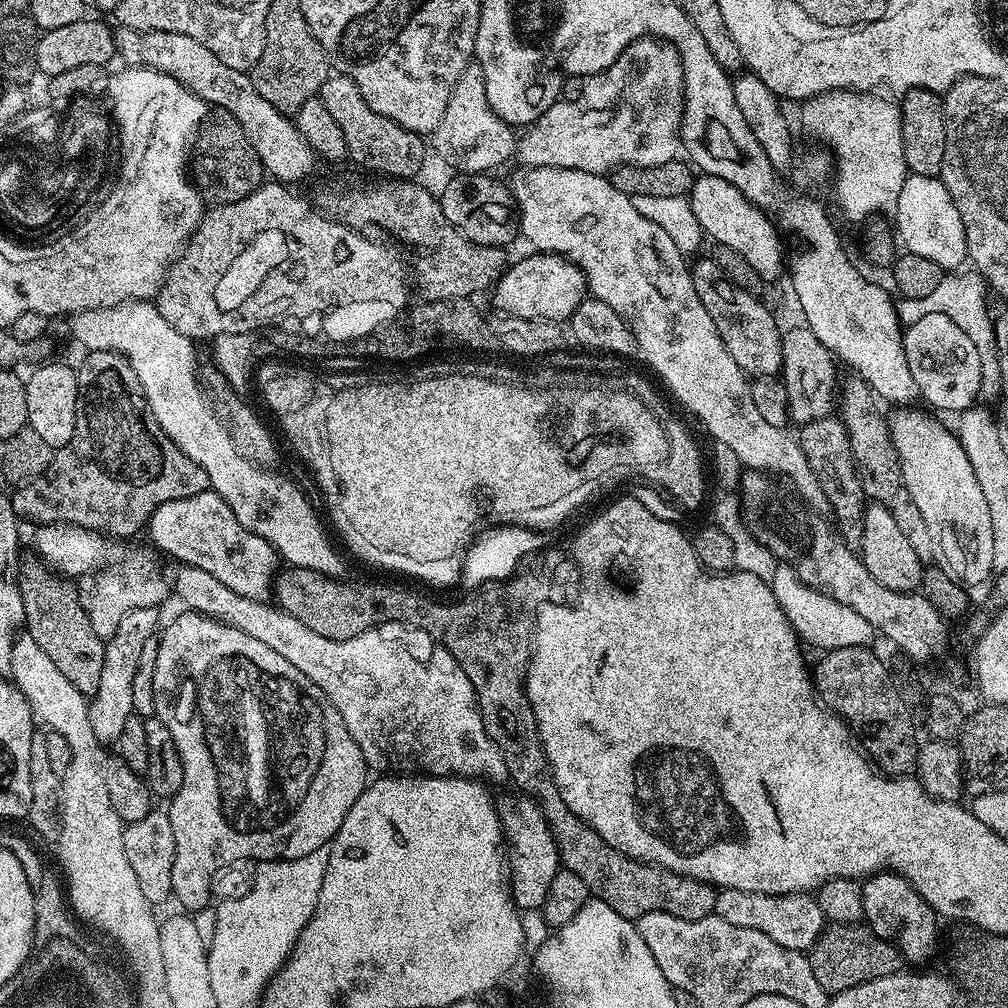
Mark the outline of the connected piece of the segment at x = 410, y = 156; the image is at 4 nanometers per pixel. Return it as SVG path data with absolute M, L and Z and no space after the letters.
M339 74L329 75L320 87L318 98L342 129L351 163L361 164L368 172L385 172L383 175L393 180L419 177L416 175L424 168L425 137L398 126L398 122L390 122L390 118L382 118L382 114L374 114L374 110L366 106L366 98L362 98L362 90L355 80Z

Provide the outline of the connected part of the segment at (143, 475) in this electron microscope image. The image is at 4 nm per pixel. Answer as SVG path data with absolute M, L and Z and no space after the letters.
M98 350L97 352L88 352L85 357L85 360L81 364L78 364L76 368L76 377L78 378L78 414L74 422L74 438L70 438L70 442L66 442L66 446L53 451L50 466L46 466L46 470L42 470L42 474L38 474L38 478L19 485L11 493L12 505L21 518L25 521L33 520L33 525L36 526L43 526L45 524L73 524L76 528L85 528L91 532L99 532L105 538L113 538L112 536L132 536L135 532L143 533L148 519L154 514L154 510L158 510L158 506L162 506L166 502L174 502L178 498L190 498L199 492L209 491L208 475L204 473L202 466L198 466L198 462L194 462L186 454L182 454L180 447L160 429L158 422L154 418L154 414L150 410L148 400L144 396L144 389L140 387L138 378L125 356L119 356L117 352Z

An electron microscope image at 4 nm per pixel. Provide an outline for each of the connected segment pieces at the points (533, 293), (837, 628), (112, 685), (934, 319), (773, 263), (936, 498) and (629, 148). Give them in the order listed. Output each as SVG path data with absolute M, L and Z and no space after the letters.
M533 251L531 255L522 257L517 264L509 263L503 276L496 281L491 296L500 307L497 309L503 315L526 320L571 321L574 310L578 310L586 298L584 271L579 264L573 264L565 256L556 256L552 252Z
M783 562L777 563L771 585L774 598L778 598L778 606L782 606L790 626L801 641L809 640L814 647L820 648L819 650L827 650L842 646L866 648L873 643L872 639L877 639L876 628L870 626L870 622L862 618L862 614L850 610L850 606L830 598L816 588L809 588L798 579L796 571L790 565Z
M159 607L130 610L122 622L118 622L118 630L104 645L104 661L102 662L102 679L98 682L98 690L88 701L90 714L90 730L105 746L115 745L118 734L122 734L122 726L134 715L132 703L136 700L136 671L140 668L140 659L144 656L144 647L148 639L157 631L156 623L160 620Z
M944 311L926 314L926 318L918 318L918 322L904 328L904 353L906 366L910 366L910 374L914 378L914 386L921 401L924 399L926 403L953 414L959 414L977 403L976 395L979 397L982 389L980 355L976 349L976 342L966 338L966 334L962 334L962 324L955 324L950 318L946 318Z
M699 175L692 183L688 199L703 235L708 240L730 246L730 250L738 250L738 254L742 254L742 258L746 258L746 262L758 270L765 282L772 282L779 272L785 271L784 248L780 245L781 233L775 223L772 225L773 217L753 205L730 182L714 175Z
M900 406L893 412L888 429L902 466L902 488L914 498L930 529L939 567L963 586L982 583L994 572L994 526L960 437L942 421L919 412L916 406Z
M645 38L635 40L606 70L597 72L594 82L585 83L582 96L576 102L557 100L546 114L519 133L516 156L529 168L554 166L577 168L587 172L611 173L623 164L662 166L662 162L677 159L681 151L681 120L684 112L684 68L676 47L665 40Z

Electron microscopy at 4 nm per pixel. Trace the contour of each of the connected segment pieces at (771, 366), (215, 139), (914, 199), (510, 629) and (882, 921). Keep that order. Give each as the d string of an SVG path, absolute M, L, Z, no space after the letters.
M711 258L693 263L690 271L698 302L706 306L706 314L710 314L710 322L714 322L734 362L738 362L740 369L749 377L775 377L782 369L782 328L776 325L771 310L763 304L765 301L734 286L734 282L722 274L722 270Z
M217 111L215 116L205 123L195 137L190 172L196 187L200 189L201 197L209 205L242 202L246 194L265 183L264 164L258 158L254 146L250 146L250 138L246 138L240 123L229 112Z
M909 174L902 182L902 190L898 190L895 212L896 232L904 243L903 251L919 254L921 258L926 258L945 270L960 268L966 264L969 257L965 227L939 176Z
M285 567L274 581L274 600L284 612L297 616L314 634L322 634L322 638L345 640L354 638L366 630L391 620L399 620L405 626L415 626L417 629L429 632L434 639L452 651L452 657L459 662L466 678L476 691L476 704L480 707L482 722L490 734L490 738L504 753L504 761L508 767L511 783L516 783L521 793L531 796L548 819L550 834L554 834L554 842L558 846L561 865L567 871L578 874L582 882L586 882L589 893L595 899L606 902L618 914L622 914L635 922L642 914L661 912L674 914L674 918L697 920L713 915L716 910L717 889L704 880L695 880L689 876L678 874L674 870L666 870L657 864L644 864L641 860L630 858L614 846L610 846L586 822L577 818L570 806L562 802L562 794L558 786L552 781L552 770L548 759L544 757L542 741L536 735L536 719L532 703L528 700L526 681L528 678L528 665L532 663L532 647L534 638L530 638L530 622L536 606L536 586L532 586L532 576L524 578L508 578L505 580L492 580L480 588L461 595L457 604L435 604L416 592L407 592L404 588L395 588L392 584L343 584L340 578L324 576L321 572L306 570L305 568Z
M876 872L861 883L863 923L878 938L890 942L905 961L924 962L936 948L936 911L906 878L893 872Z

